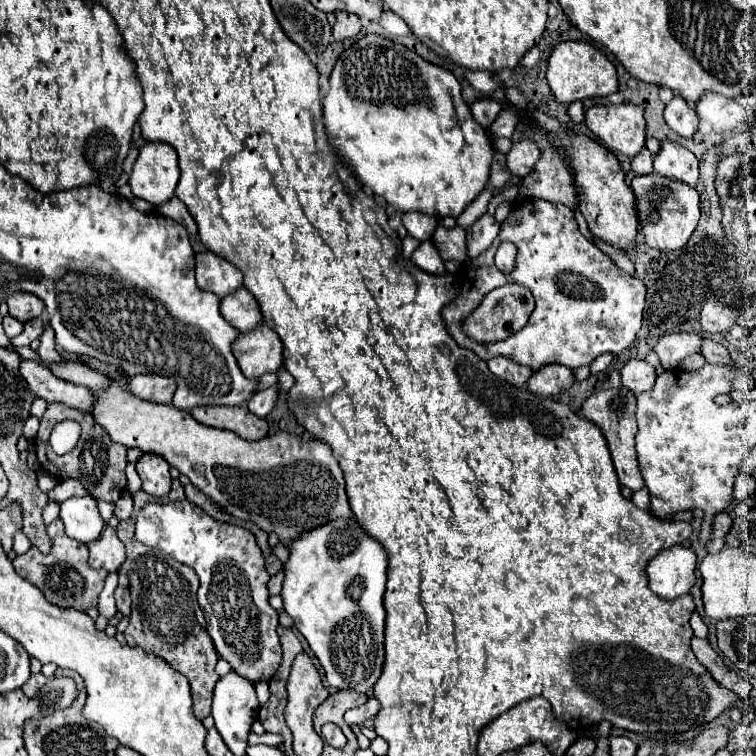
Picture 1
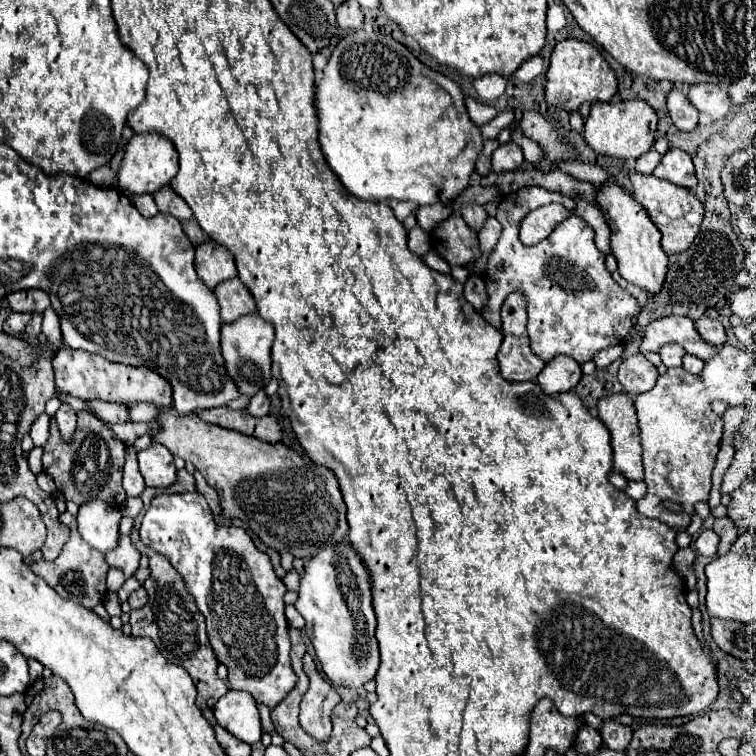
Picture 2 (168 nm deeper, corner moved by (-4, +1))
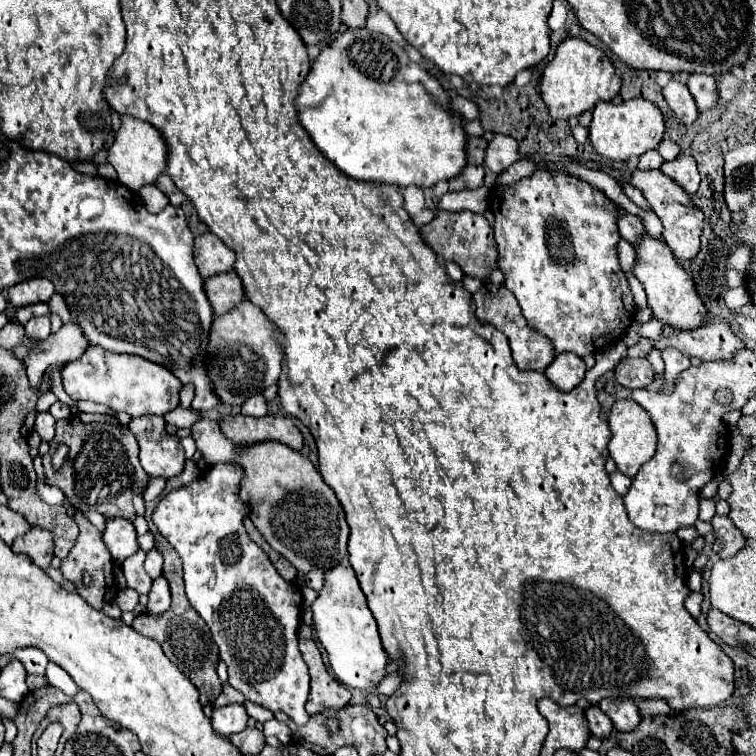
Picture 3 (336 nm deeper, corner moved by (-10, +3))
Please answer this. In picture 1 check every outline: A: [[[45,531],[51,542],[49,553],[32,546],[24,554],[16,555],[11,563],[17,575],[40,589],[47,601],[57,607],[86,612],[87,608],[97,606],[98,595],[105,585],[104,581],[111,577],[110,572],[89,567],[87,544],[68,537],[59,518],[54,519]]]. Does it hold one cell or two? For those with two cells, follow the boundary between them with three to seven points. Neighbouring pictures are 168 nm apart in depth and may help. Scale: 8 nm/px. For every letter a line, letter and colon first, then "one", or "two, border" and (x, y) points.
A: one

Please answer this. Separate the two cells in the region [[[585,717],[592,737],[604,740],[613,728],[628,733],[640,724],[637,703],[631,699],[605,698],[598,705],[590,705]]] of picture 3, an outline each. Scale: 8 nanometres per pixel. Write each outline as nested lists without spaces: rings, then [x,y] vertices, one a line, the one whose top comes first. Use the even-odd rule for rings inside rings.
[[[605,698],[597,705],[610,720],[618,733],[628,733],[640,724],[637,703],[631,699]]]
[[[590,705],[585,710],[585,717],[592,737],[604,740],[610,736],[613,729],[612,720],[597,705]]]

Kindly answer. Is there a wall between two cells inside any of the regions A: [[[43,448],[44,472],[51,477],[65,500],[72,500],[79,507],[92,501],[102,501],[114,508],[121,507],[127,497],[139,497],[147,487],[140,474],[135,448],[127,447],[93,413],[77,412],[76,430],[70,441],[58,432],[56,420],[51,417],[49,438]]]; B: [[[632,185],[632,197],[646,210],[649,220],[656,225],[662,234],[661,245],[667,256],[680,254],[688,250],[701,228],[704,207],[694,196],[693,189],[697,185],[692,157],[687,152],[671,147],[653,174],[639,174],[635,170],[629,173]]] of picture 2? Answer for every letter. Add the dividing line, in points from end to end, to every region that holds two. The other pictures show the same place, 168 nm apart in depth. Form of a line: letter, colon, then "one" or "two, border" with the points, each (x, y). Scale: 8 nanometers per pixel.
A: two, border (126, 446), (122, 486), (127, 496)
B: two, border (653, 172), (658, 177), (669, 179), (673, 183), (692, 191)

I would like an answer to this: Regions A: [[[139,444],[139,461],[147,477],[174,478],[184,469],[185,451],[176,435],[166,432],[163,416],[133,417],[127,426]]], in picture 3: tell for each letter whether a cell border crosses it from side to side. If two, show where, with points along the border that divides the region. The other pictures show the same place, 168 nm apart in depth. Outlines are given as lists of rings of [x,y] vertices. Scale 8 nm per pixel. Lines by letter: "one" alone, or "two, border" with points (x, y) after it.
A: one

